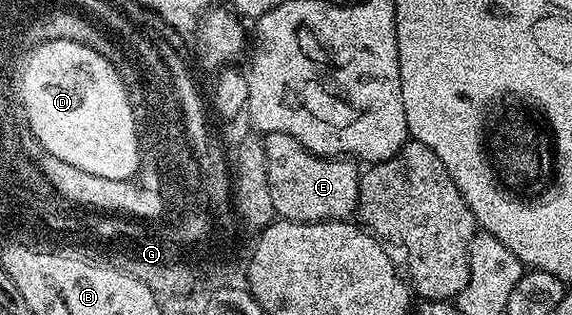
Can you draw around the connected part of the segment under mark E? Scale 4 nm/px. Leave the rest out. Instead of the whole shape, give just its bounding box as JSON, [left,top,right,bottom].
[263,132,360,224]

